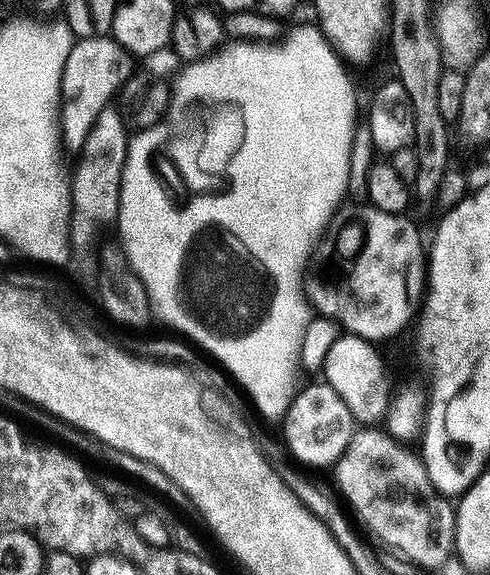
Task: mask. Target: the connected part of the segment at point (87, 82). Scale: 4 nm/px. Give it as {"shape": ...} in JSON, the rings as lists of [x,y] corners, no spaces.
{"shape":[[[112,35],[86,36],[78,39],[73,45],[71,54],[67,54],[67,66],[63,66],[63,82],[61,83],[61,138],[70,153],[80,152],[87,138],[87,130],[99,118],[105,108],[110,107],[109,100],[118,95],[121,85],[134,75],[134,57],[122,44],[117,43]]]}

